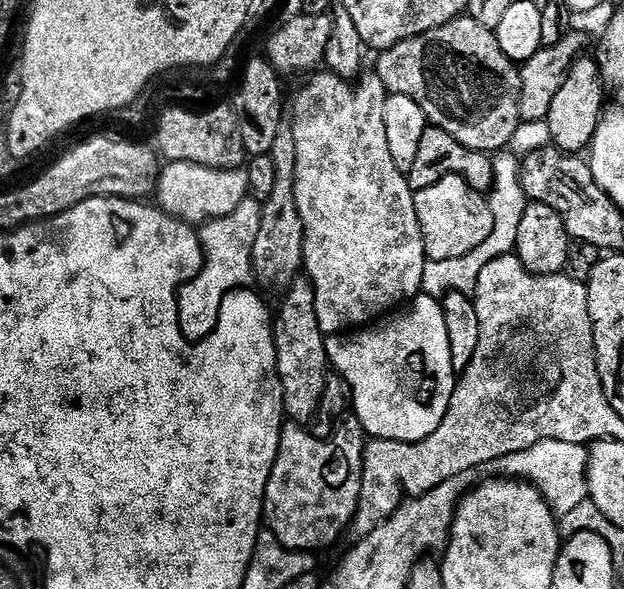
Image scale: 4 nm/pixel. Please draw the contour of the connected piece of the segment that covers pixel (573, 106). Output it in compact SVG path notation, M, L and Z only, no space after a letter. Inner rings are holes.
M596 57L578 58L567 72L559 92L555 92L555 100L551 100L551 112L547 119L550 143L562 154L577 156L588 151L589 145L593 143L595 128L601 122L605 98L607 91L605 83L601 81L601 70L597 66Z

